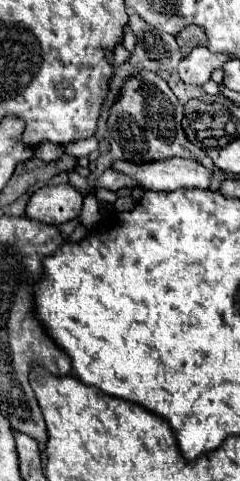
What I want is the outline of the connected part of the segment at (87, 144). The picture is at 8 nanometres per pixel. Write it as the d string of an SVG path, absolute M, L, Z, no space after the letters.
M92 136L90 138L71 142L65 146L65 152L74 157L88 156L91 152L98 148L97 139Z

